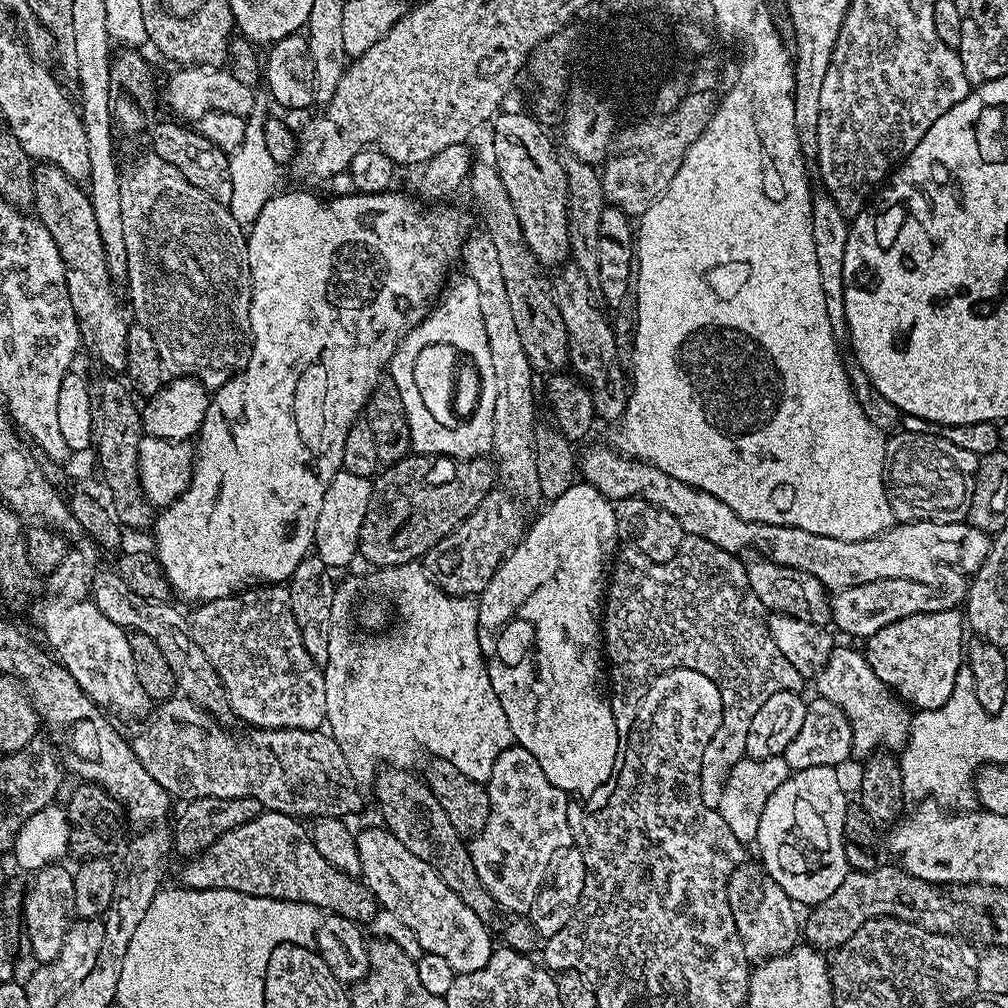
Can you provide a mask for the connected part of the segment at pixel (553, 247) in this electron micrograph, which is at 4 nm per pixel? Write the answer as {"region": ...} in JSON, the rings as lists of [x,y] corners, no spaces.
{"region":[[[504,110],[491,121],[492,152],[496,171],[514,202],[518,226],[526,238],[526,246],[542,266],[563,265],[570,256],[570,230],[568,229],[568,187],[564,173],[564,160],[556,153],[548,132],[535,120],[535,115]]]}

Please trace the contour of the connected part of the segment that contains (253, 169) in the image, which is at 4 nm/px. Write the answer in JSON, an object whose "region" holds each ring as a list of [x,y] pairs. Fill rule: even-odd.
{"region":[[[257,93],[254,106],[248,116],[245,117],[246,133],[242,145],[238,150],[229,155],[230,166],[231,202],[228,205],[229,212],[237,224],[241,227],[249,227],[261,212],[262,206],[274,196],[281,187],[281,165],[278,165],[271,157],[265,139],[265,122],[270,118],[268,110],[269,97],[265,93]]]}

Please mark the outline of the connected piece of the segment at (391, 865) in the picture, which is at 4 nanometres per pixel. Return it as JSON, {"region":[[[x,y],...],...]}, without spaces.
{"region":[[[383,826],[359,829],[355,835],[358,856],[361,858],[360,876],[364,883],[376,897],[376,903],[381,909],[391,912],[410,928],[424,952],[446,958],[446,962],[450,962],[458,974],[473,972],[490,962],[494,941],[488,933],[489,925],[480,920],[478,914],[474,914],[474,910],[470,910],[470,906],[466,906],[466,902],[462,902],[462,898],[458,898],[458,894],[454,894],[446,882],[442,882],[442,878],[438,878],[431,866],[422,862],[422,858],[410,854],[410,850],[406,850],[406,846],[402,846],[402,842],[398,842],[398,838],[394,838],[394,834]]]}

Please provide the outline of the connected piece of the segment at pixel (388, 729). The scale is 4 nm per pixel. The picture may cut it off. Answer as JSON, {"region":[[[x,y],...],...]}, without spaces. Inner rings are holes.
{"region":[[[420,562],[382,568],[371,574],[369,586],[392,600],[396,607],[396,629],[385,636],[360,640],[352,629],[352,603],[360,592],[360,584],[356,580],[340,580],[335,585],[329,661],[322,668],[326,724],[353,776],[360,782],[371,781],[377,771],[376,760],[381,760],[384,766],[411,769],[416,751],[425,748],[429,757],[454,762],[466,778],[487,782],[494,762],[498,762],[498,754],[513,747],[514,741],[510,722],[506,722],[506,710],[502,710],[502,702],[498,702],[498,694],[494,694],[488,665],[484,663],[478,642],[477,601],[471,596],[449,596],[443,592]]]}

